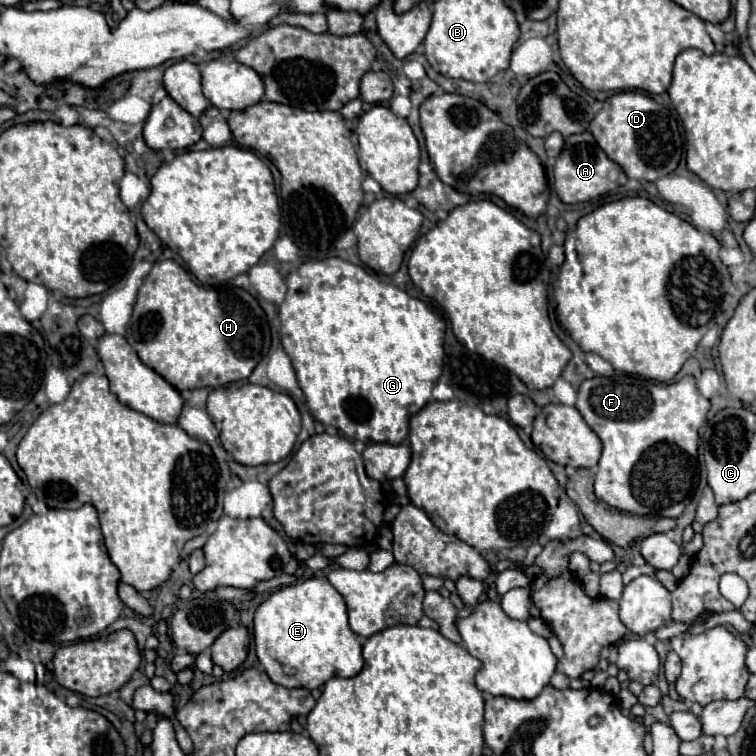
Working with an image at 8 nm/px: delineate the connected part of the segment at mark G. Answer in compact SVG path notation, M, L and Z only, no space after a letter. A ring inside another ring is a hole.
M341 258L303 262L287 276L287 294L279 306L279 320L283 350L297 372L313 418L341 430L347 438L351 438L355 426L359 426L359 434L363 434L363 426L387 430L387 422L391 426L395 422L409 426L409 418L431 400L431 390L441 376L445 320L425 302L411 298L363 266Z

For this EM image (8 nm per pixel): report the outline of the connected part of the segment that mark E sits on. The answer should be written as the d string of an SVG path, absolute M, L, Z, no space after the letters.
M309 578L273 592L253 619L257 658L267 676L285 688L315 690L329 678L353 678L363 668L361 638L349 628L343 596L327 578Z

